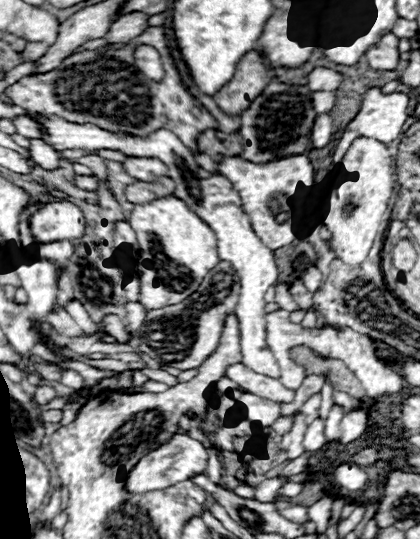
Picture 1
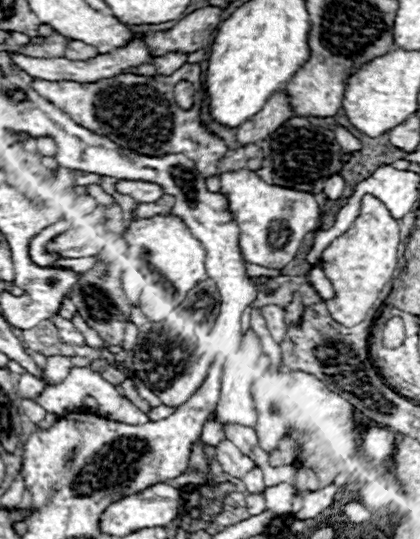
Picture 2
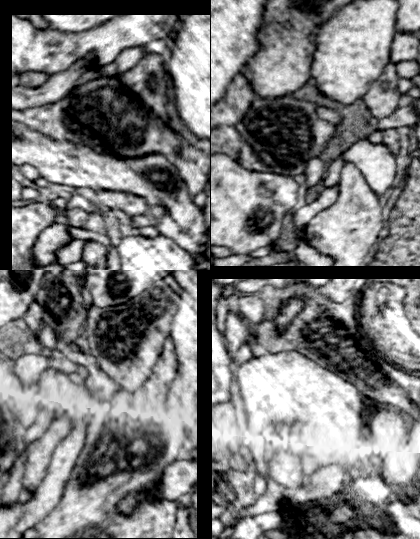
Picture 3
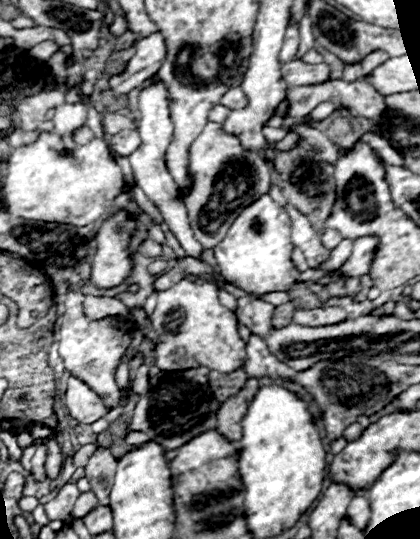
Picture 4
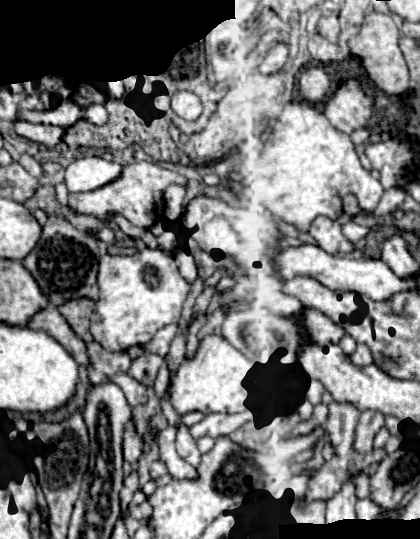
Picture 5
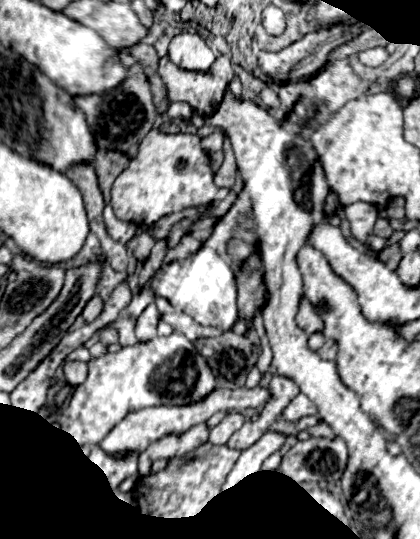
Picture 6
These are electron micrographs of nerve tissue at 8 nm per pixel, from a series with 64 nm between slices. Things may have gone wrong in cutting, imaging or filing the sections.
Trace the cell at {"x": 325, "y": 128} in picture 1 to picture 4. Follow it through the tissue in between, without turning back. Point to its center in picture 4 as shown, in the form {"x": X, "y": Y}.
{"x": 139, "y": 385}

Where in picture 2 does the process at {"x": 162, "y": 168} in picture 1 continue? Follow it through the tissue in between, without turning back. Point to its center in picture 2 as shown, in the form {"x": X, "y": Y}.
{"x": 142, "y": 191}

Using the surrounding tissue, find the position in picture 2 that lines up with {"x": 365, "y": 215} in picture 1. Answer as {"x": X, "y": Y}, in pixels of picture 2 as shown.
{"x": 363, "y": 285}

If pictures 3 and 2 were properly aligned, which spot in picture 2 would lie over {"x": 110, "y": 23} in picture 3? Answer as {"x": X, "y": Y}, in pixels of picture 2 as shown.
{"x": 157, "y": 29}

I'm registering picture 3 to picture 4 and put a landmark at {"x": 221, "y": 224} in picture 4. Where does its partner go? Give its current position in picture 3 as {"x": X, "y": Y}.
{"x": 148, "y": 297}

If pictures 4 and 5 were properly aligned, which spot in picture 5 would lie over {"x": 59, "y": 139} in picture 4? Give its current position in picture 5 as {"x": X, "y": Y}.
{"x": 348, "y": 178}

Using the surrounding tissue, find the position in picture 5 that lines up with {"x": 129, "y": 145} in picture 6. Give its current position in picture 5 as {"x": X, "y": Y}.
{"x": 87, "y": 281}

